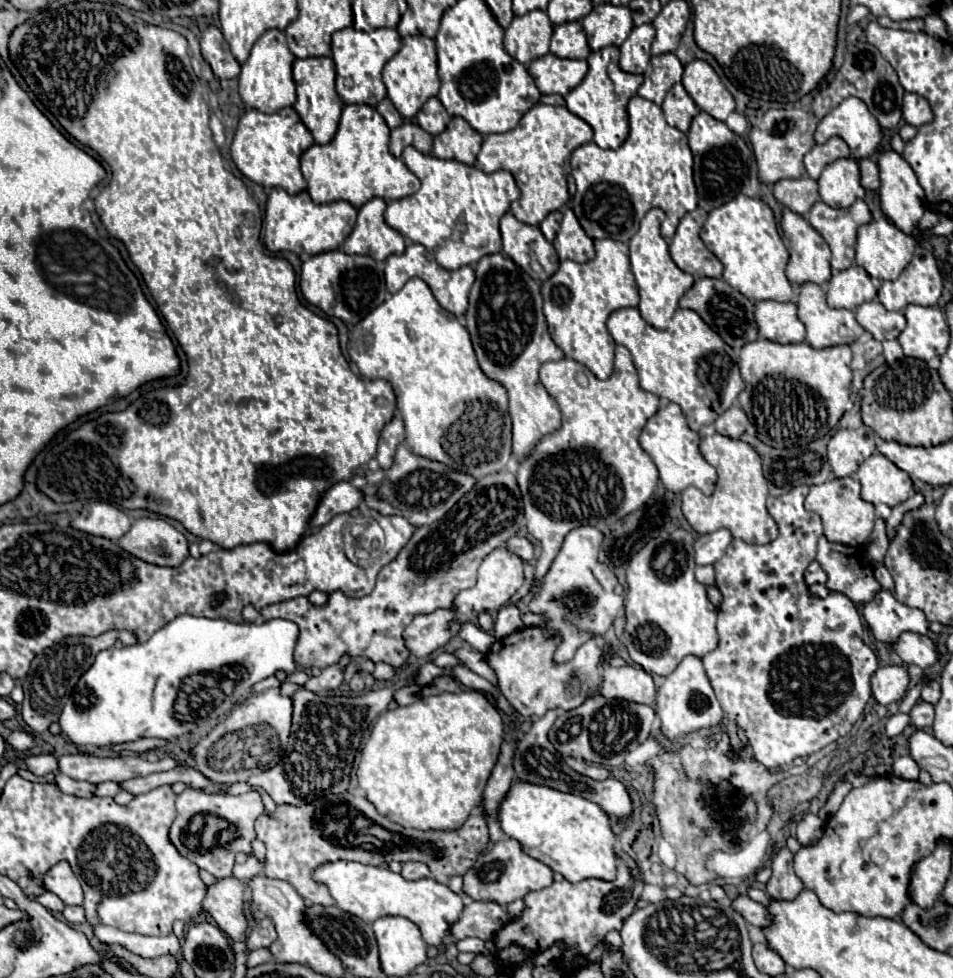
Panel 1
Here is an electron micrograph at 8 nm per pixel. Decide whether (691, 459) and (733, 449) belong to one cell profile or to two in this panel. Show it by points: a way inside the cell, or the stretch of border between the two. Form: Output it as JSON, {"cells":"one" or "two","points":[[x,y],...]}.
{"cells":"two","points":[[681,493],[686,488],[693,486],[701,490],[706,496],[711,496],[717,486],[717,470],[706,462],[699,447],[702,433]]}

